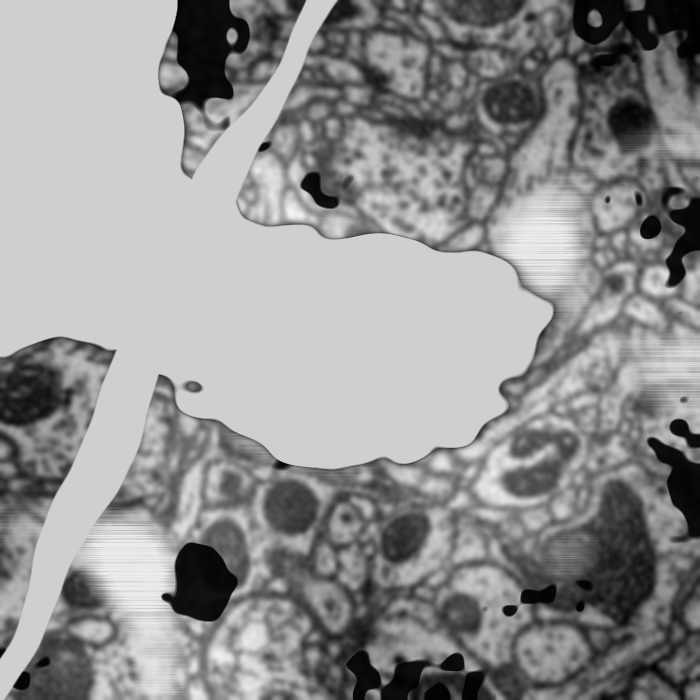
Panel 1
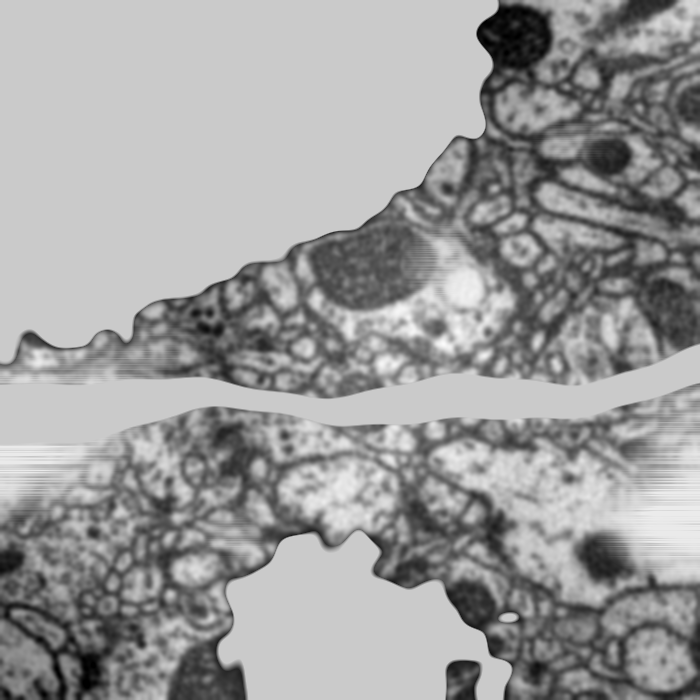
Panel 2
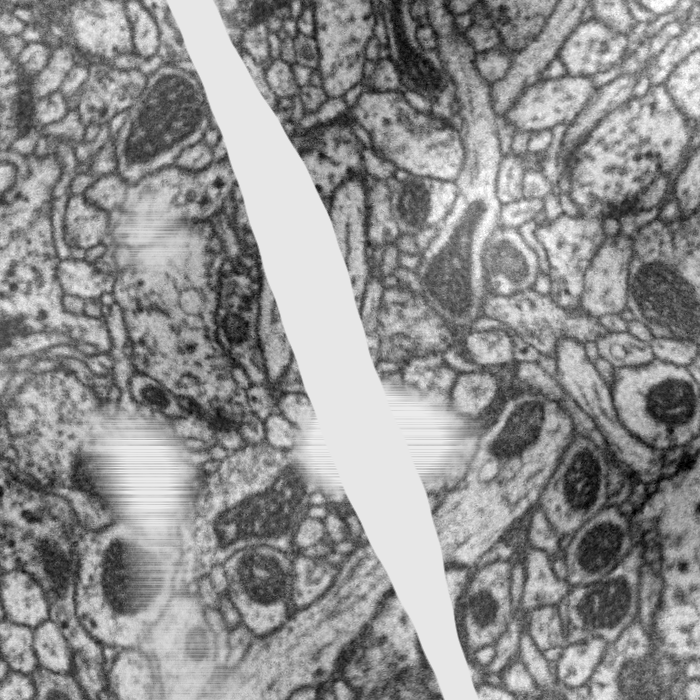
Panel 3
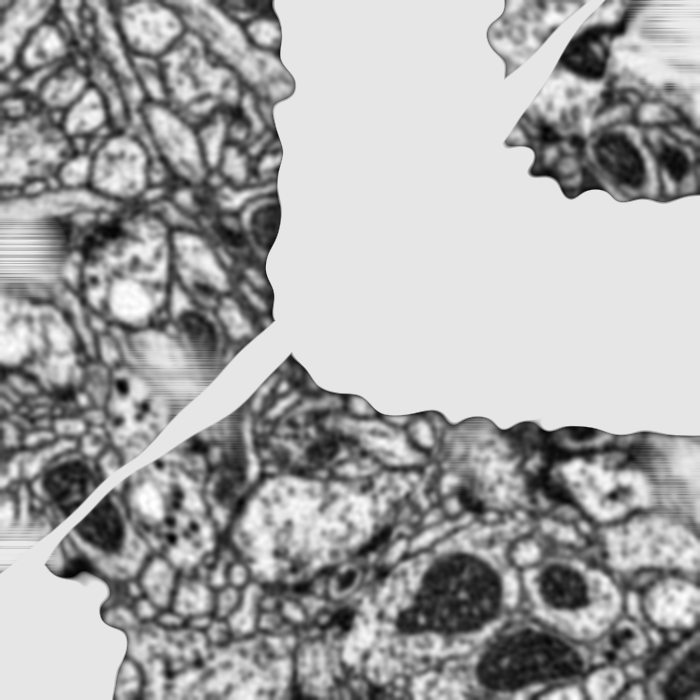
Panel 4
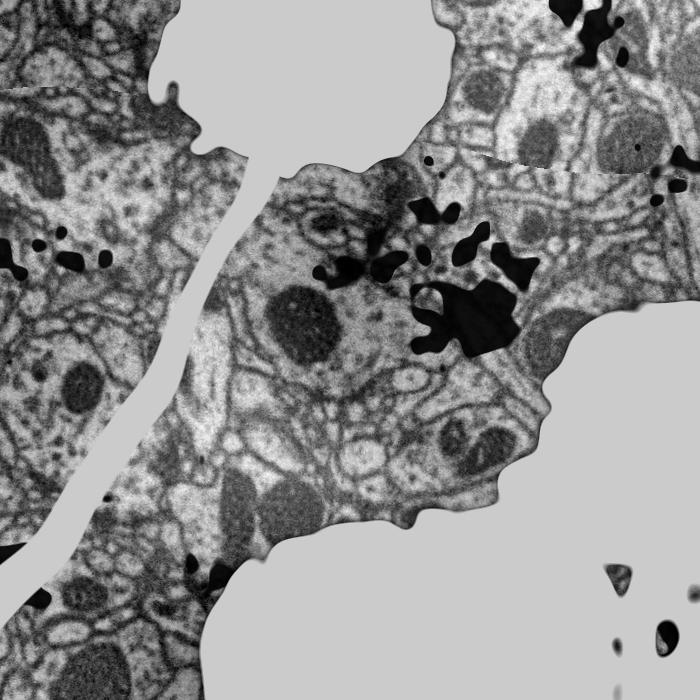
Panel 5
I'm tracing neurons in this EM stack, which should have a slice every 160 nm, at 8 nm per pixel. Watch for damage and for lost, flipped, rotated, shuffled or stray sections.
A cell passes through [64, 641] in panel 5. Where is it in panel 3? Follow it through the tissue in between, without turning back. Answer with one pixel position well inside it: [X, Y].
[578, 665]

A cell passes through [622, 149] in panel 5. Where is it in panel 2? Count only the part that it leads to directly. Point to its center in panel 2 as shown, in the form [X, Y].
[197, 568]

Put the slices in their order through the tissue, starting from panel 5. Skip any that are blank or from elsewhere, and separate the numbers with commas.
5, 1, 3, 4, 2

